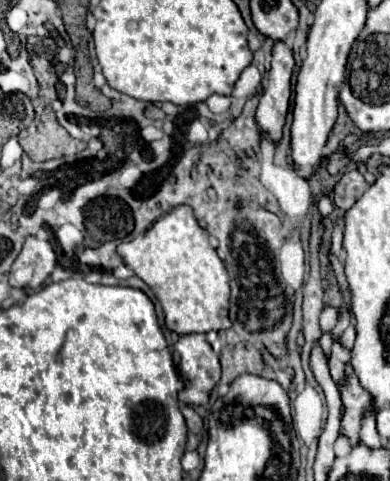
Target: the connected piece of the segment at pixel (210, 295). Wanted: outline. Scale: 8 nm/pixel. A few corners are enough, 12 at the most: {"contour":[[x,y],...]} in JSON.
{"contour":[[190,206],[118,254],[168,330],[232,326],[228,272]]}

